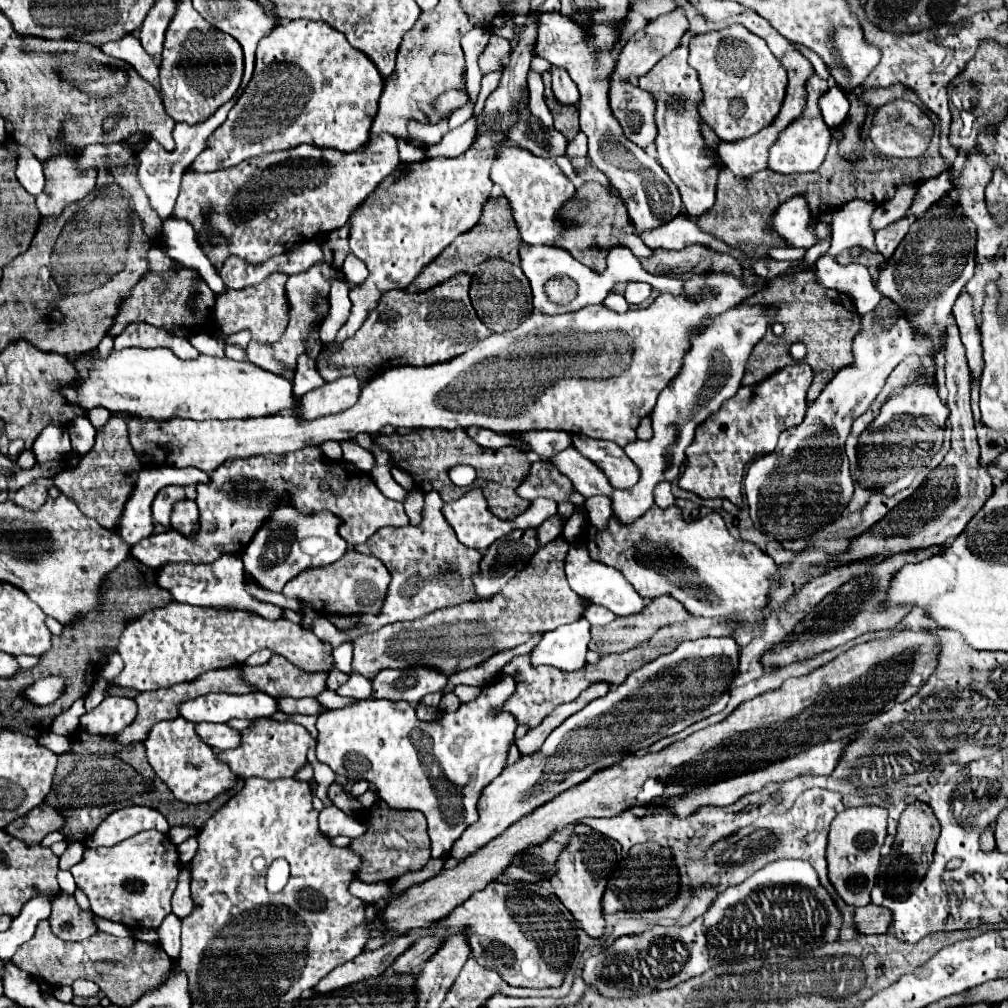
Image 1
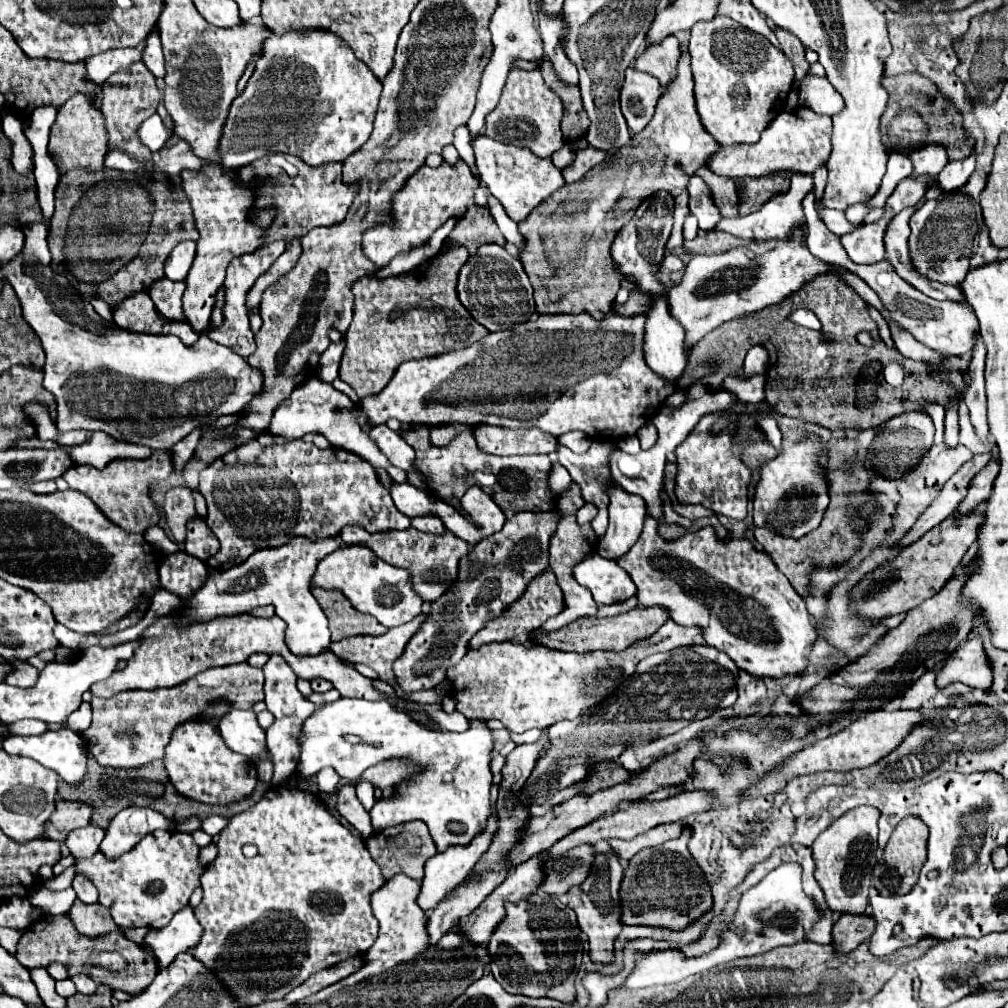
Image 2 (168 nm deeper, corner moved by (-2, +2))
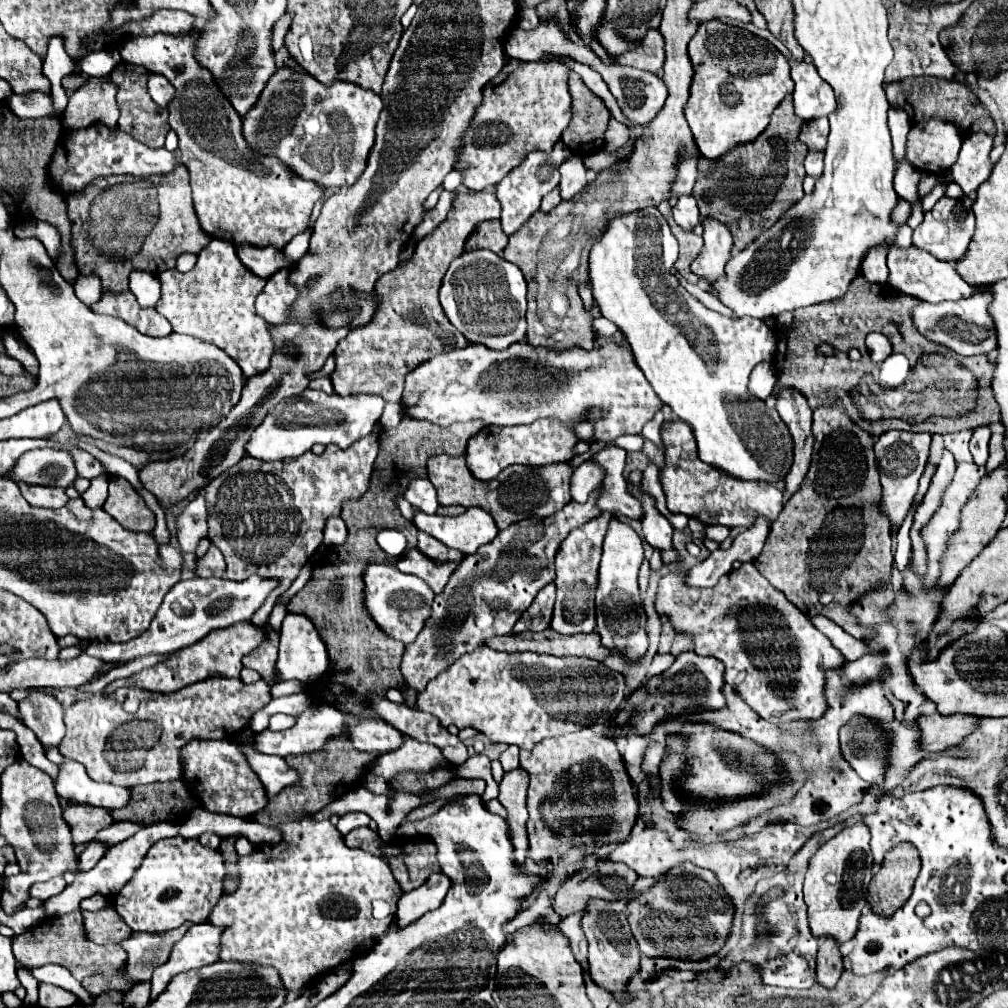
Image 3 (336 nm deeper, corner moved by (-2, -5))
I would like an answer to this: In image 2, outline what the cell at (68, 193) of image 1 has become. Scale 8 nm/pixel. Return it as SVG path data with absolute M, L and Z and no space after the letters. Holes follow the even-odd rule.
M88 95L70 97L58 111L58 117L50 129L50 145L48 151L54 155L54 163L60 173L66 173L74 167L84 167L88 171L100 171L104 163L104 155L108 151L106 141L106 125L100 105Z

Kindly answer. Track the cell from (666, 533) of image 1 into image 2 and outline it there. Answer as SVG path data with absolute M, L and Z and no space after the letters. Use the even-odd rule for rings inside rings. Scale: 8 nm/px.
M646 517L644 531L636 545L618 563L626 569L638 587L638 601L644 607L660 605L668 609L670 619L684 627L700 627L706 645L730 655L740 671L754 677L782 679L786 675L802 675L808 667L806 651L816 643L818 633L802 597L790 587L790 581L770 563L764 551L756 551L748 539L720 541L712 527L688 533L676 541L664 541L656 535L656 523Z

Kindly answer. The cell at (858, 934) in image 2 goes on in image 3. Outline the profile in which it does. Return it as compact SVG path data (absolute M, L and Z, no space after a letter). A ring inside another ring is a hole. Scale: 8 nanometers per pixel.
M820 938L818 948L818 968L816 978L826 988L834 988L838 978L844 972L844 962L840 954L840 942L834 942L834 938Z

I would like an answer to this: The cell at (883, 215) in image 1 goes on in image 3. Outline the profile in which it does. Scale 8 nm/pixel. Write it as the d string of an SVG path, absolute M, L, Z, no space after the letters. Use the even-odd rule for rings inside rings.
M922 120L908 134L906 160L928 174L946 174L956 162L962 136L956 124L946 120Z

